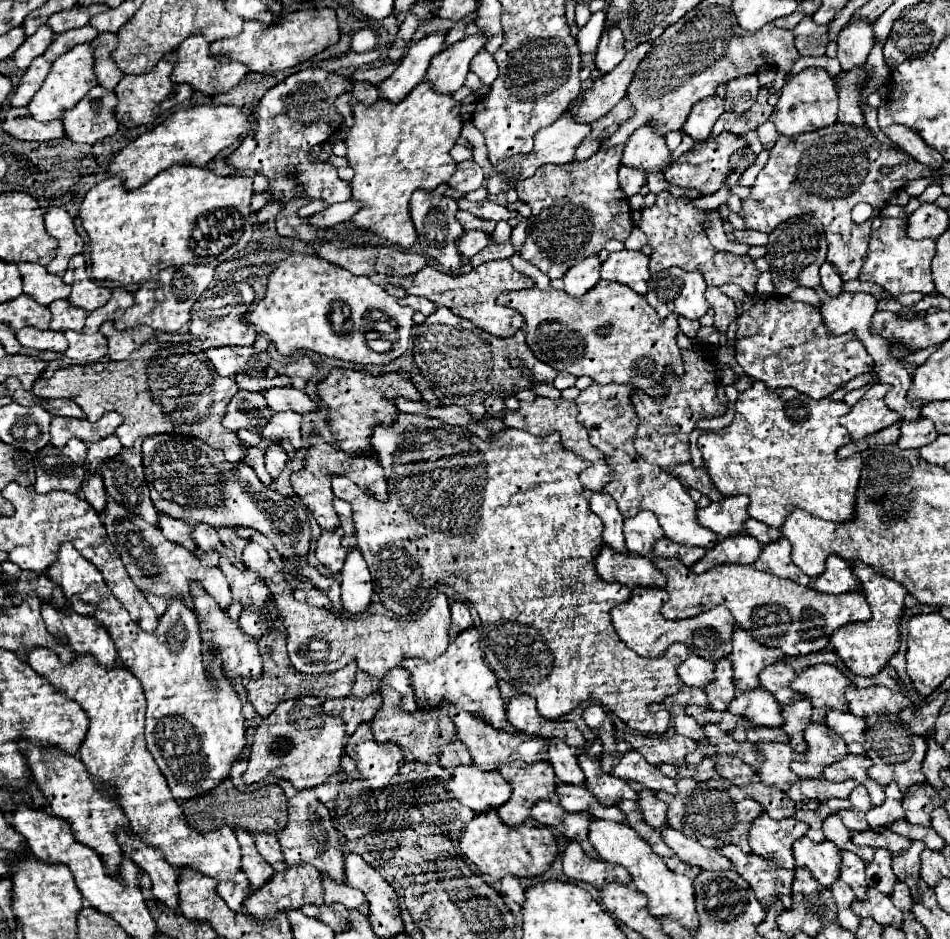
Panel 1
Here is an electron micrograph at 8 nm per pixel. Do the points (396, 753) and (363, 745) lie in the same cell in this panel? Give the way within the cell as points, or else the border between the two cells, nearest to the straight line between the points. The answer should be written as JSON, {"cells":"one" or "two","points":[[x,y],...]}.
{"cells":"one","points":[[379,755]]}

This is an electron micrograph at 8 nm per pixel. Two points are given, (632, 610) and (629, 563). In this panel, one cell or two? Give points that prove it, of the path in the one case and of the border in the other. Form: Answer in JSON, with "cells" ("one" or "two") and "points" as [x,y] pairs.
{"cells":"two","points":[[632,589],[633,587],[638,586],[665,589]]}

